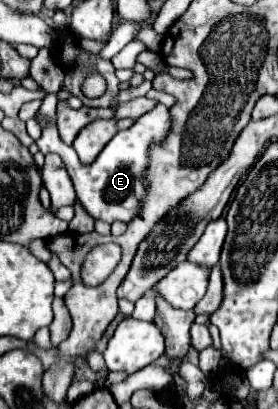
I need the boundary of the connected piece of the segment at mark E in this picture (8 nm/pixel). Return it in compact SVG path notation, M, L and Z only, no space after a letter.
M156 104L150 112L146 112L144 116L140 116L132 128L128 130L120 130L106 146L104 150L100 152L100 156L84 166L74 148L72 146L66 146L60 136L58 136L58 130L56 126L48 126L42 130L42 136L36 140L36 144L40 146L40 152L42 154L48 154L48 152L56 152L62 162L66 164L66 170L74 182L74 188L76 188L76 196L80 200L80 204L86 208L86 212L90 212L92 218L98 218L98 220L104 220L104 222L114 222L114 220L122 220L122 222L128 222L138 210L138 202L144 194L144 188L146 188L146 180L144 180L144 172L146 172L146 152L148 152L148 146L152 142L160 142L164 140L164 136L168 134L170 130L170 114L168 114L168 108L162 106L162 104Z

